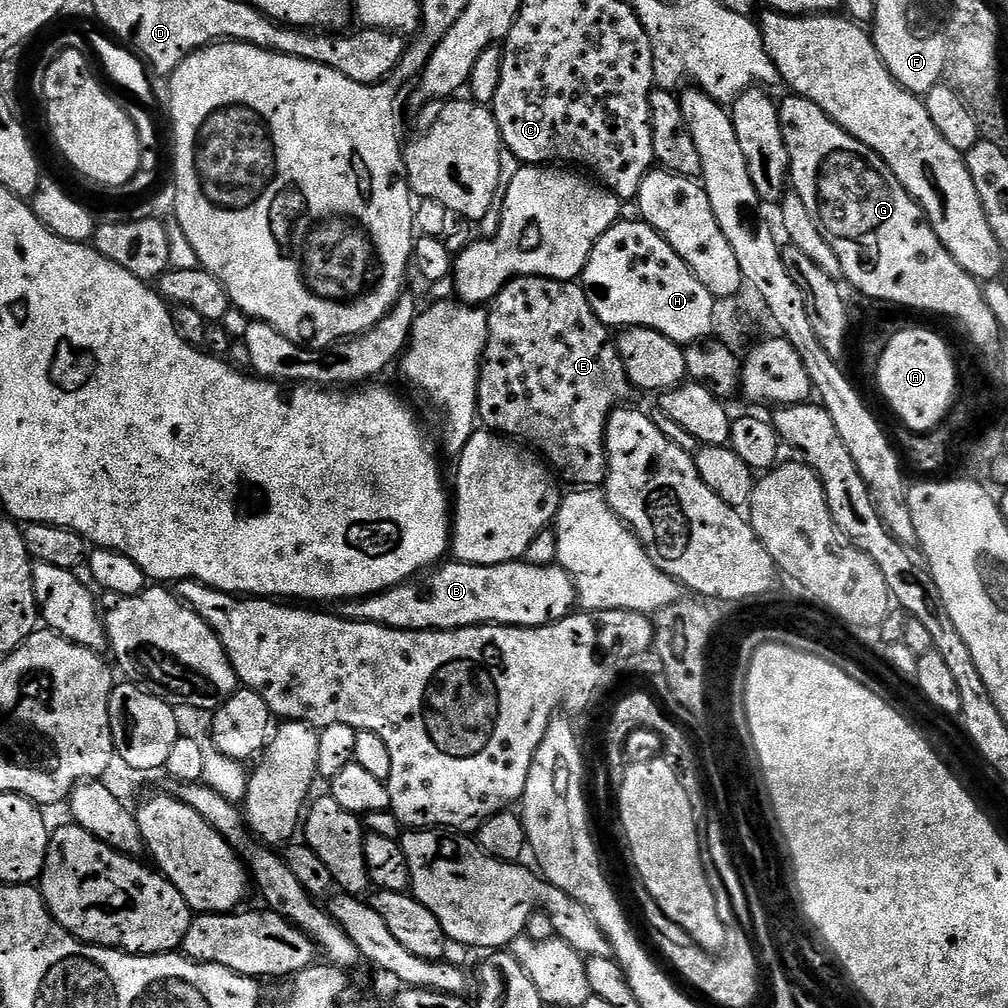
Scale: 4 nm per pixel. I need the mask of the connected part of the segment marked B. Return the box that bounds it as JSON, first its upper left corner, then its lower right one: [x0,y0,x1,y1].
[343,560,577,632]

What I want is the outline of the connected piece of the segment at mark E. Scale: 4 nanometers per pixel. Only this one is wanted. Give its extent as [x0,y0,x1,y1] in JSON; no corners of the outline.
[478,276,634,489]

